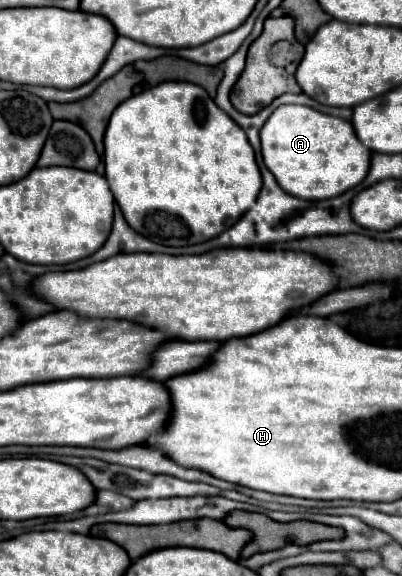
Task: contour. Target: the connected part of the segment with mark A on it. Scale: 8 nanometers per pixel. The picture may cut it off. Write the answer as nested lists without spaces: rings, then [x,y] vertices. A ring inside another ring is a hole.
[[[280,106],[274,110],[274,114],[266,120],[262,132],[262,158],[266,168],[274,174],[282,190],[290,192],[292,196],[298,196],[302,200],[328,200],[334,196],[344,194],[346,190],[358,186],[370,168],[372,152],[358,140],[352,124],[348,120],[322,114],[310,106]]]

